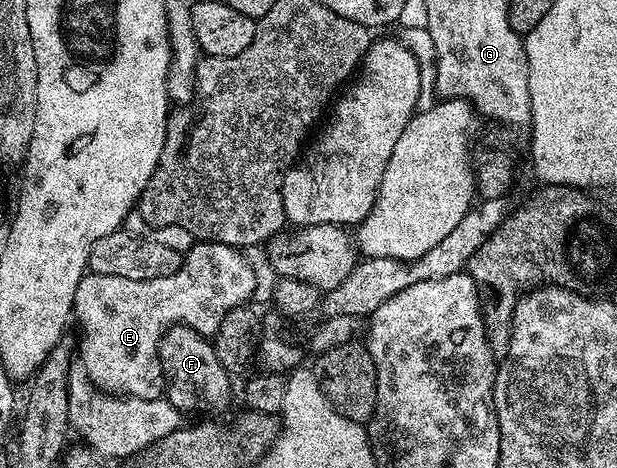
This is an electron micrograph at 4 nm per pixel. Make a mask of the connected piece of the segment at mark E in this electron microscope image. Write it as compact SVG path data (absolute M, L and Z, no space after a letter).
M204 241L194 242L188 251L184 252L181 267L175 274L167 277L155 277L147 281L131 281L127 277L111 277L110 275L95 275L86 273L79 281L79 289L75 289L75 301L73 302L72 318L75 323L81 326L81 339L79 335L79 363L84 367L85 372L91 377L94 385L102 391L108 391L110 395L130 395L136 399L159 399L166 394L165 374L161 368L161 362L157 356L157 350L161 344L161 339L170 327L184 325L195 329L200 335L212 337L216 335L219 325L223 325L223 317L231 313L231 309L246 306L250 302L249 298L253 295L253 290L257 287L257 275L253 272L253 267L244 259L242 252L235 247L228 247L222 243L207 243Z

